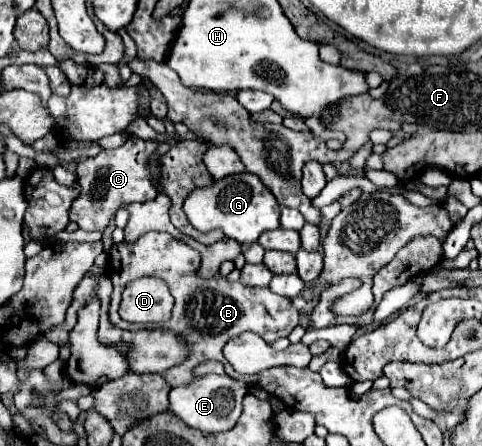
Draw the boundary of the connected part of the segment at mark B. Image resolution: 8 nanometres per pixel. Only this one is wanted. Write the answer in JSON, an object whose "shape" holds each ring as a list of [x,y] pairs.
{"shape":[[[148,232],[136,244],[114,244],[108,252],[108,266],[106,276],[114,284],[112,292],[112,304],[110,304],[110,320],[124,328],[124,320],[118,316],[120,300],[124,288],[142,276],[154,276],[168,284],[170,294],[174,296],[174,308],[170,320],[162,324],[162,328],[174,330],[178,336],[184,336],[190,344],[190,356],[184,364],[178,364],[164,372],[168,378],[168,384],[180,386],[194,380],[192,370],[206,362],[206,360],[218,360],[226,366],[226,372],[230,374],[230,364],[226,362],[222,348],[224,344],[242,332],[256,332],[266,342],[272,342],[276,338],[288,336],[296,326],[300,312],[292,306],[290,298],[278,296],[270,292],[270,288],[248,288],[240,282],[228,282],[224,276],[214,278],[200,278],[196,276],[196,268],[200,266],[200,254],[184,244],[182,240],[176,240],[168,232]]]}

